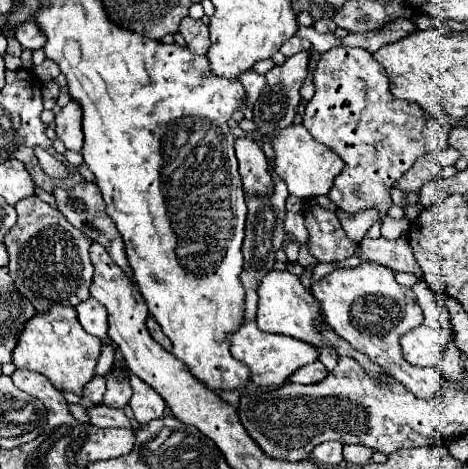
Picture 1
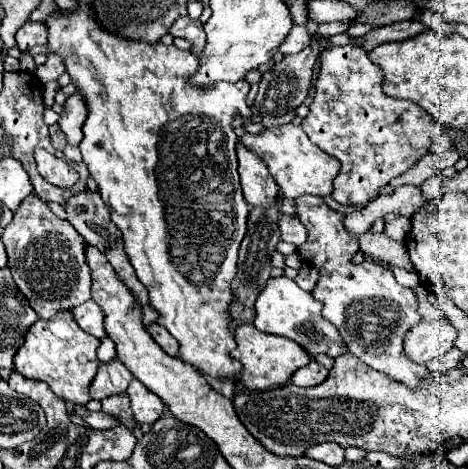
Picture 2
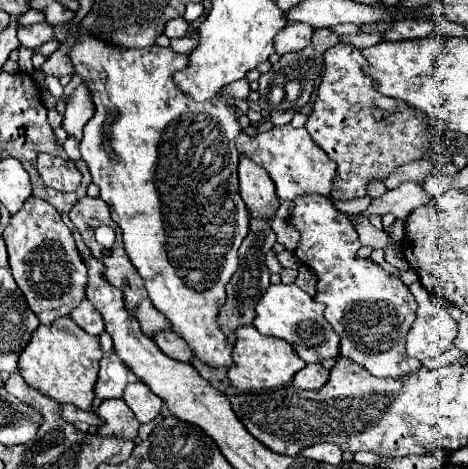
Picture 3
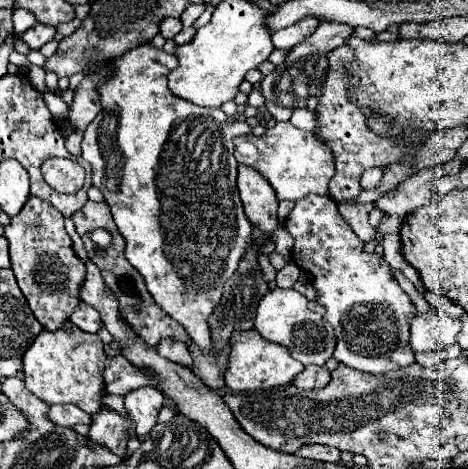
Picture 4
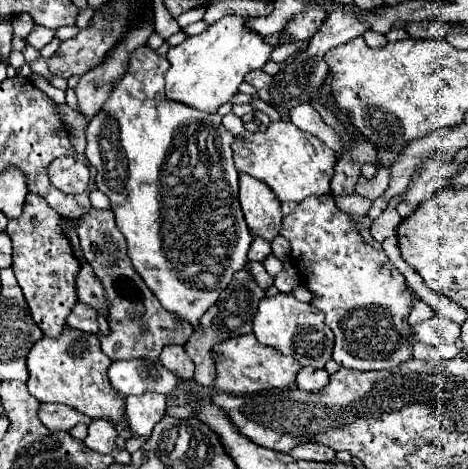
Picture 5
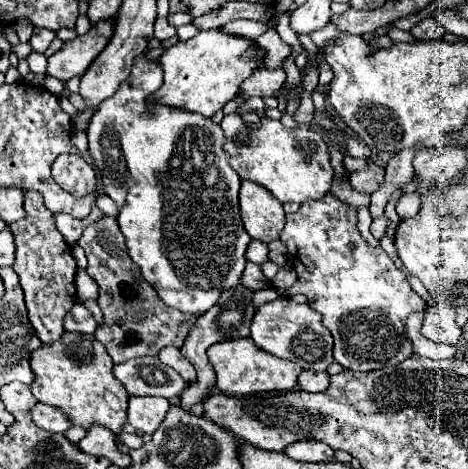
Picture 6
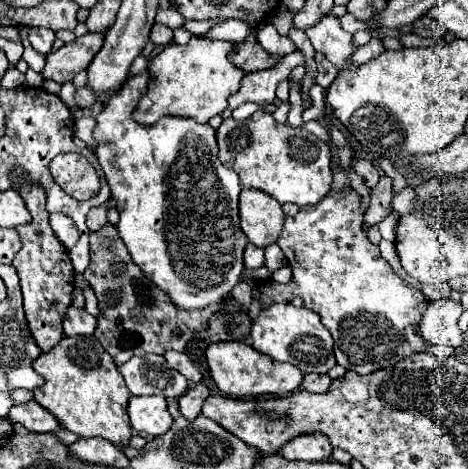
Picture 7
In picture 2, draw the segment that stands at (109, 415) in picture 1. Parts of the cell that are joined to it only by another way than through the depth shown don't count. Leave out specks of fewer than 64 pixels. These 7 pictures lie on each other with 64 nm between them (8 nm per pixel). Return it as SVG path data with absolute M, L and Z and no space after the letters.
M74 406L72 408L74 414L78 414L90 428L94 430L108 430L108 428L114 428L118 426L118 420L114 416L108 416L104 414L102 410L100 412L90 412L88 408L82 408L82 406Z

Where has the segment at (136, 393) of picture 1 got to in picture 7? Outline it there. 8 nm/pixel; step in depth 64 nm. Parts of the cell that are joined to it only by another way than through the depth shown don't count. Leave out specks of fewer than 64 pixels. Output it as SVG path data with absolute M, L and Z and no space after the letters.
M132 396L128 404L132 428L140 436L162 436L172 426L172 416L164 396Z

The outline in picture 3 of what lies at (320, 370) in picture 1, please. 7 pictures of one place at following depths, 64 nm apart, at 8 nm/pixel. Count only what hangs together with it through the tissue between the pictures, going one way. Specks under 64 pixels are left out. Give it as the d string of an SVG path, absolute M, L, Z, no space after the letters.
M308 364L294 376L292 384L296 388L304 388L304 390L318 390L328 382L328 376L330 376L330 372L326 368L322 368L320 364Z

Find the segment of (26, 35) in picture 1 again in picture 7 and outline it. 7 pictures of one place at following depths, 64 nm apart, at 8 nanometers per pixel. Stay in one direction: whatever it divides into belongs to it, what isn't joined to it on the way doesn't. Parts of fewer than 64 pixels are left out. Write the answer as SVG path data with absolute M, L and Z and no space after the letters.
M30 28L30 34L28 34L28 40L32 44L32 48L40 54L50 54L52 50L52 44L56 40L56 34L48 28Z

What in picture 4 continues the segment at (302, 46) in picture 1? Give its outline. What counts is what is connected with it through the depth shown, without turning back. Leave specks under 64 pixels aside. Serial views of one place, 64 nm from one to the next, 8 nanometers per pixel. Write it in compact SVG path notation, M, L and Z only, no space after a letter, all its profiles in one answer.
M308 16L308 20L300 20L284 30L274 32L272 44L274 44L274 48L294 48L296 44L300 44L308 36L312 36L312 32L316 30L318 24L320 24L320 20L316 20L316 16Z

